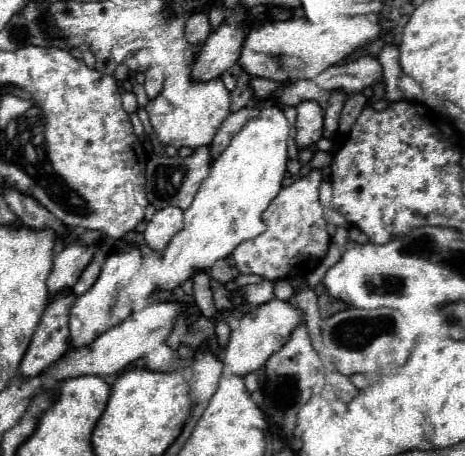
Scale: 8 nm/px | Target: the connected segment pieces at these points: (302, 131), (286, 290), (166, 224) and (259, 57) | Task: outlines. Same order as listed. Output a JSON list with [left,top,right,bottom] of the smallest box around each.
[[296,101,324,149],[274,279,294,300],[144,205,184,251],[238,15,380,83]]

